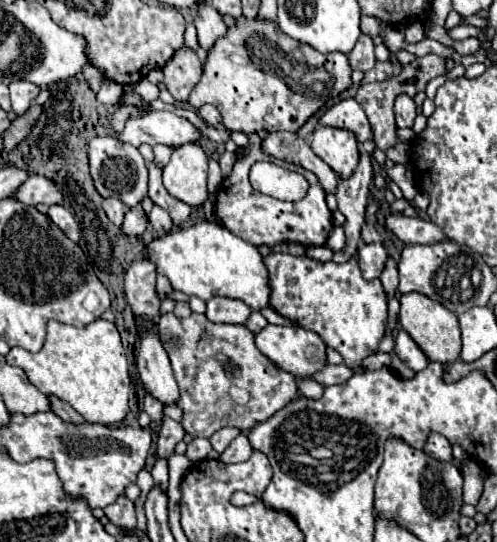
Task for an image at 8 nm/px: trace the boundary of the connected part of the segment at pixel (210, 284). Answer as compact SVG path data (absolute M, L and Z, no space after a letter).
M204 221L152 239L144 247L144 257L156 263L156 271L166 275L176 291L196 295L202 301L208 301L214 295L240 299L254 311L268 307L268 271L262 255L254 245L236 237L218 223Z

